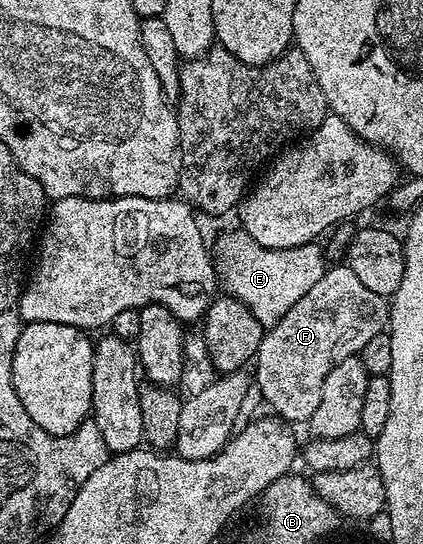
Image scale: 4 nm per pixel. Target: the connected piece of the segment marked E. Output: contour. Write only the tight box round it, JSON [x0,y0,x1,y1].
[212,229,328,329]

